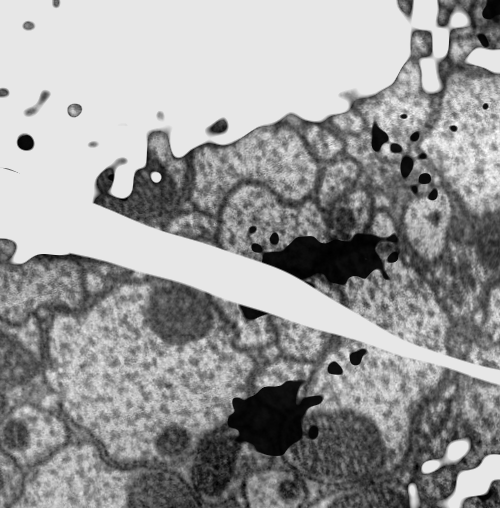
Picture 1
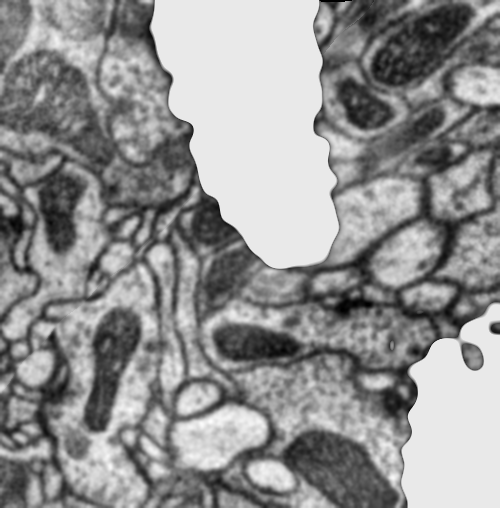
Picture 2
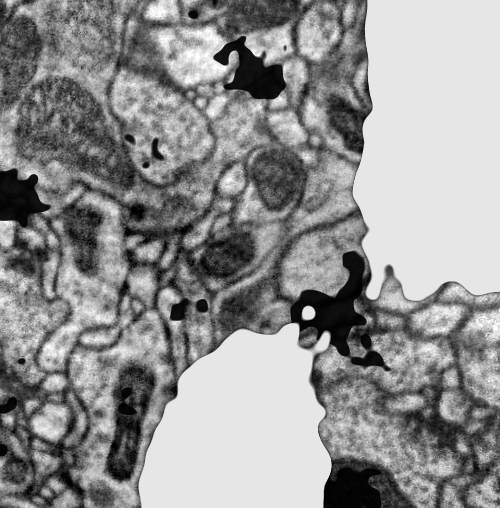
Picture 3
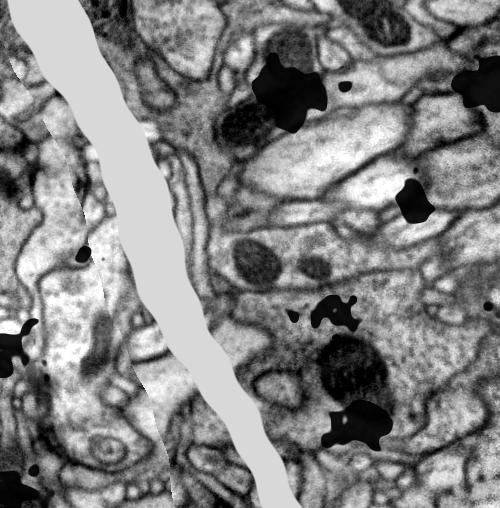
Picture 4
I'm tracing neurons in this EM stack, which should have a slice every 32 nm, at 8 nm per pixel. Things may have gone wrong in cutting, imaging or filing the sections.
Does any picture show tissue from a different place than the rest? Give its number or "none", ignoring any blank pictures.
1

